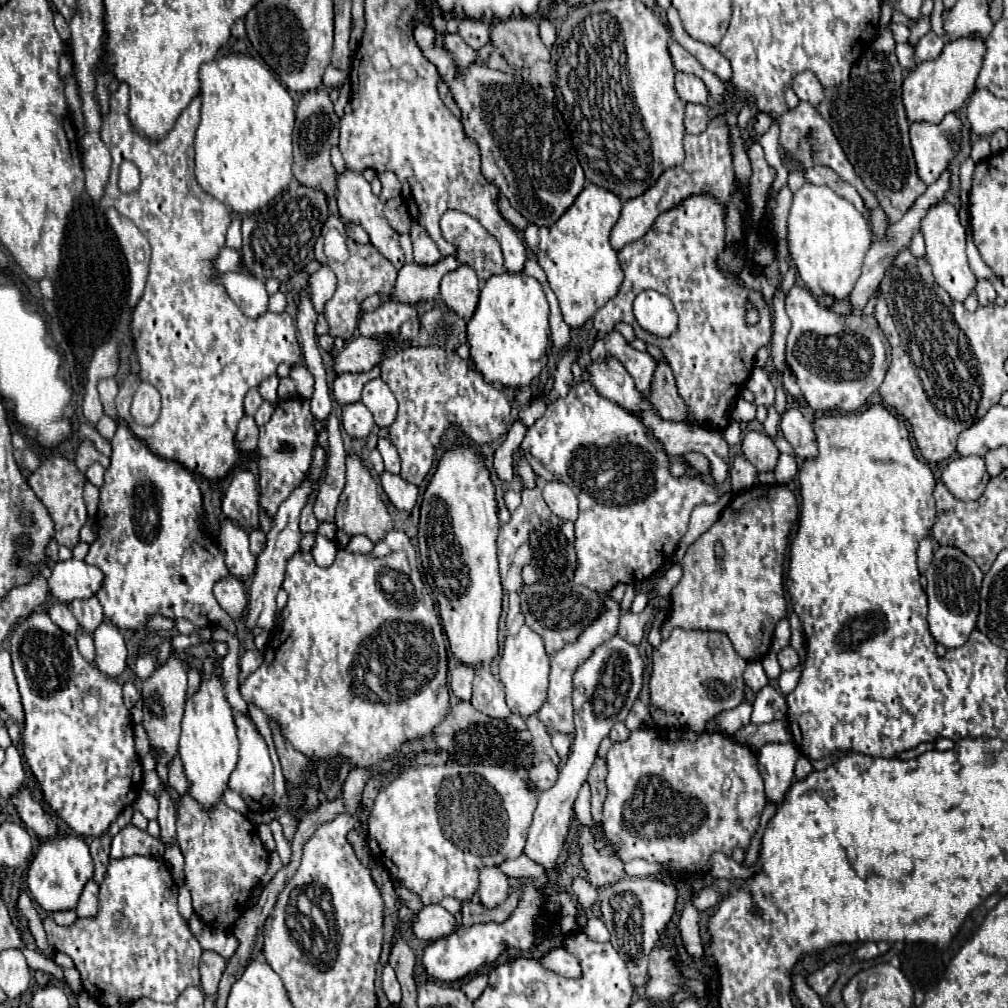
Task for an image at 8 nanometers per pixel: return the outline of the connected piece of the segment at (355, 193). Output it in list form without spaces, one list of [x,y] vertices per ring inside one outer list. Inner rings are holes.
[[[344,170],[344,172],[336,174],[336,192],[338,192],[336,202],[338,202],[340,216],[346,222],[360,224],[368,232],[372,244],[380,250],[380,254],[386,256],[394,264],[396,270],[400,270],[406,264],[406,260],[404,260],[404,252],[400,250],[400,244],[398,244],[398,234],[386,222],[386,218],[384,218],[384,202],[378,196],[372,194],[370,184],[364,180],[364,176],[354,172],[354,170]]]

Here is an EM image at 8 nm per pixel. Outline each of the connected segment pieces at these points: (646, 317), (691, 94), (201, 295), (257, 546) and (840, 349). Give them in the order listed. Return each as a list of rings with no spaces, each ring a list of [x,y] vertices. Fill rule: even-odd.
[[[644,290],[634,300],[634,316],[638,324],[656,334],[656,336],[670,336],[676,332],[676,312],[672,302],[658,294],[656,290]]]
[[[676,72],[676,90],[678,90],[678,96],[682,102],[702,104],[702,106],[706,106],[706,102],[708,102],[708,90],[706,90],[704,82],[696,76]]]
[[[120,84],[120,88],[118,88],[118,90],[112,94],[112,98],[110,98],[110,114],[102,120],[102,128],[100,128],[100,138],[102,138],[102,142],[106,144],[106,148],[110,150],[110,154],[112,154],[110,180],[108,180],[108,186],[106,186],[106,194],[104,194],[104,198],[100,200],[100,208],[102,208],[104,212],[106,212],[108,208],[116,208],[122,216],[130,218],[130,220],[138,226],[138,230],[148,238],[148,242],[150,242],[150,246],[152,246],[152,260],[150,260],[150,274],[148,274],[148,280],[146,280],[146,288],[144,288],[144,294],[142,294],[140,302],[138,302],[136,308],[134,308],[134,314],[132,314],[132,338],[134,338],[134,352],[138,354],[138,362],[140,362],[140,378],[146,380],[146,382],[150,382],[150,384],[160,392],[160,396],[162,396],[162,410],[160,410],[158,420],[152,424],[152,428],[140,426],[140,424],[132,418],[132,414],[130,414],[130,402],[132,402],[132,394],[134,394],[134,390],[136,390],[136,378],[128,378],[128,380],[126,380],[126,386],[122,386],[122,392],[116,396],[116,410],[118,410],[118,416],[132,428],[132,432],[134,432],[140,440],[144,440],[144,442],[150,446],[150,450],[152,450],[154,454],[158,454],[160,458],[166,458],[166,460],[180,462],[180,464],[186,466],[190,472],[194,472],[194,474],[198,474],[198,476],[204,476],[206,480],[220,480],[220,478],[224,478],[224,476],[244,458],[244,452],[242,452],[242,450],[238,448],[238,444],[236,444],[236,428],[238,428],[240,418],[244,416],[244,396],[246,396],[246,392],[248,392],[250,388],[254,388],[254,386],[260,386],[262,380],[266,380],[268,376],[276,374],[278,364],[286,362],[286,364],[294,366],[294,364],[298,364],[298,360],[300,360],[300,356],[302,356],[302,350],[300,350],[300,344],[298,344],[298,338],[296,338],[296,324],[294,324],[294,320],[292,320],[286,312],[282,312],[282,314],[266,312],[264,316],[260,316],[260,318],[256,318],[256,320],[246,318],[246,316],[240,312],[240,308],[232,302],[232,298],[226,294],[226,290],[224,290],[222,286],[210,282],[210,278],[212,278],[212,274],[214,274],[212,262],[214,262],[218,250],[224,246],[226,228],[230,226],[230,212],[228,212],[228,208],[226,208],[224,204],[220,204],[218,200],[214,200],[212,196],[208,196],[206,192],[202,192],[202,188],[198,186],[198,182],[196,182],[196,178],[194,178],[194,144],[192,144],[192,142],[194,142],[194,132],[196,132],[198,122],[200,122],[200,96],[194,98],[194,100],[190,102],[190,106],[180,114],[180,118],[178,118],[178,122],[174,124],[174,128],[170,130],[170,134],[168,134],[162,142],[156,142],[156,144],[150,142],[150,140],[144,140],[144,138],[138,136],[138,134],[134,134],[126,112],[128,112],[128,86],[126,86],[126,84]],[[122,158],[130,158],[130,160],[138,166],[140,178],[142,178],[142,186],[140,186],[136,192],[130,192],[130,194],[120,192],[118,186],[116,186],[116,182],[118,182],[118,166],[120,166]]]
[[[252,530],[250,532],[250,550],[258,556],[264,550],[266,544],[266,534],[262,530]]]
[[[800,286],[788,292],[786,314],[792,320],[786,362],[806,402],[818,412],[856,412],[880,388],[890,364],[888,342],[874,316],[838,316],[822,308],[816,298]]]

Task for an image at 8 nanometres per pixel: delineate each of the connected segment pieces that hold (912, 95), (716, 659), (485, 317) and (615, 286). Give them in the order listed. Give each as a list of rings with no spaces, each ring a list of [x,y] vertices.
[[[958,38],[948,42],[936,60],[920,62],[902,82],[902,102],[908,122],[942,122],[948,112],[958,112],[974,92],[976,76],[982,68],[984,42],[978,38]]]
[[[674,628],[670,638],[662,640],[653,650],[652,663],[652,704],[664,712],[676,714],[680,724],[688,730],[702,732],[716,714],[732,710],[746,700],[746,686],[742,680],[746,660],[734,652],[728,636],[722,632]]]
[[[520,272],[490,276],[480,292],[474,316],[468,320],[468,346],[476,370],[490,384],[524,388],[540,374],[550,348],[550,308],[542,284]]]
[[[590,182],[586,184],[586,188],[576,198],[576,202],[566,210],[566,214],[556,224],[552,224],[550,228],[538,228],[532,224],[524,230],[524,240],[536,254],[538,264],[544,268],[548,284],[560,302],[562,316],[566,324],[572,328],[582,326],[588,318],[596,314],[600,306],[604,306],[620,290],[624,274],[618,264],[618,252],[610,246],[610,232],[616,220],[620,218],[620,210],[622,210],[622,200],[618,198],[618,194],[610,194],[610,190],[602,190],[600,186],[594,186]]]

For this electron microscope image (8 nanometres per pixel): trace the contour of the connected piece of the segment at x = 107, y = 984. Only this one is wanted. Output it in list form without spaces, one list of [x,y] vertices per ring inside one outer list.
[[[130,856],[130,858],[120,858],[120,860],[110,860],[108,864],[108,870],[106,870],[106,876],[104,876],[104,882],[100,884],[100,904],[98,904],[98,914],[94,918],[78,918],[72,926],[56,926],[56,922],[52,920],[52,916],[48,916],[44,920],[44,930],[48,934],[48,942],[52,944],[54,950],[58,952],[64,952],[68,954],[74,964],[76,964],[76,970],[80,972],[82,976],[82,984],[84,984],[84,990],[94,996],[100,1004],[104,1006],[114,1006],[114,1004],[130,1004],[134,1002],[136,998],[150,998],[150,1000],[156,1000],[156,1002],[176,1002],[176,998],[180,996],[180,992],[192,984],[200,984],[200,956],[202,956],[202,948],[198,944],[198,940],[194,938],[194,934],[190,932],[186,920],[178,914],[178,902],[176,902],[176,894],[178,894],[178,888],[168,872],[168,866],[166,862],[162,860],[156,860],[156,858],[146,858],[146,856]]]

